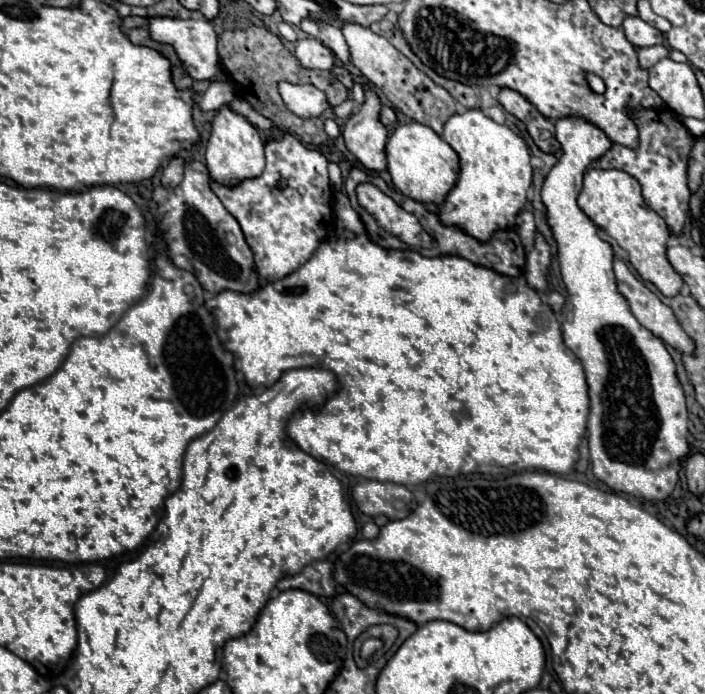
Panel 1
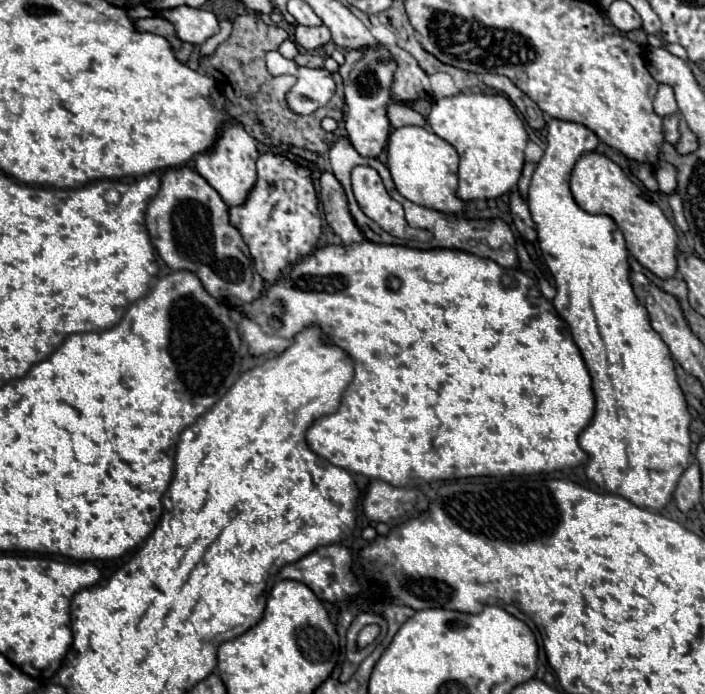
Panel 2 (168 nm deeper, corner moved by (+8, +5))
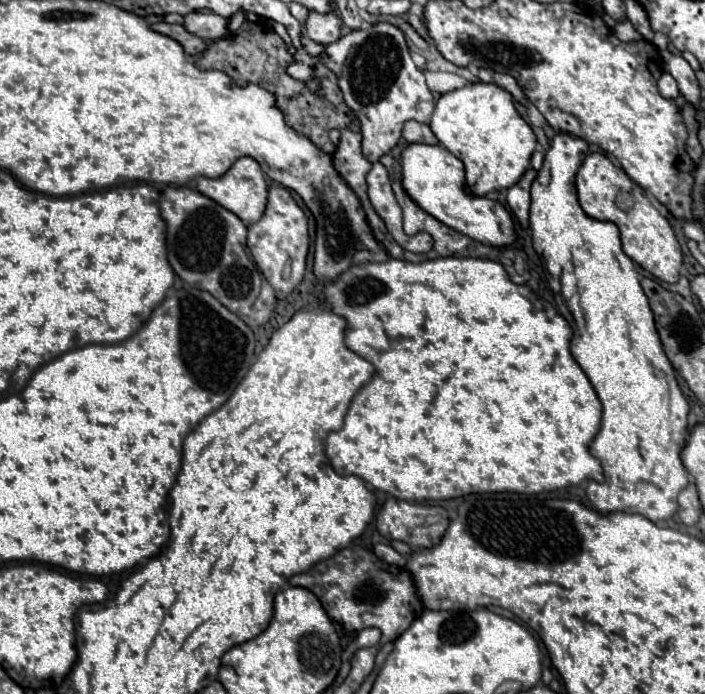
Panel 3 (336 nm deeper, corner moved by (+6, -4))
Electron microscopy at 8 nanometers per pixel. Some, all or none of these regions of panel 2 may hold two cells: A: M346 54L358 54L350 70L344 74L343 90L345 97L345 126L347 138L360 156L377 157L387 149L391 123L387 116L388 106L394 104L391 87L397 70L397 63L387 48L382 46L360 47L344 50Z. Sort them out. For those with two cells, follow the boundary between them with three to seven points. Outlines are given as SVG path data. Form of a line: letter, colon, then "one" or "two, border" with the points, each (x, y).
A: one

